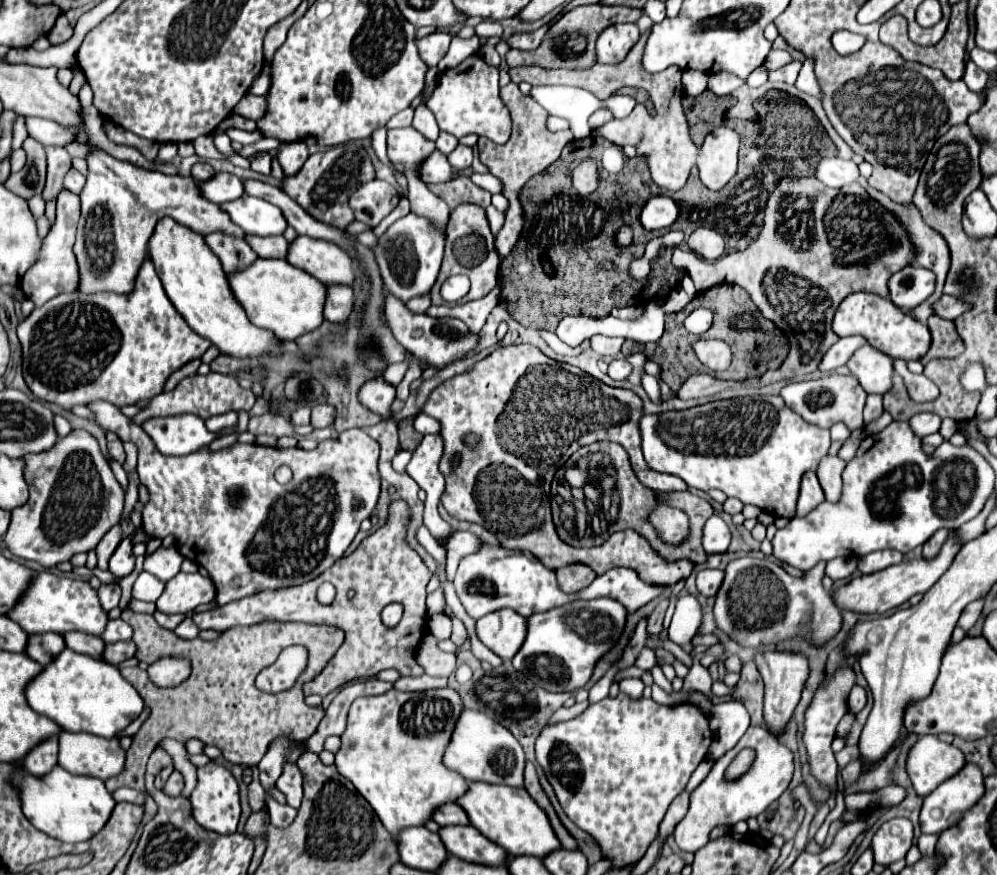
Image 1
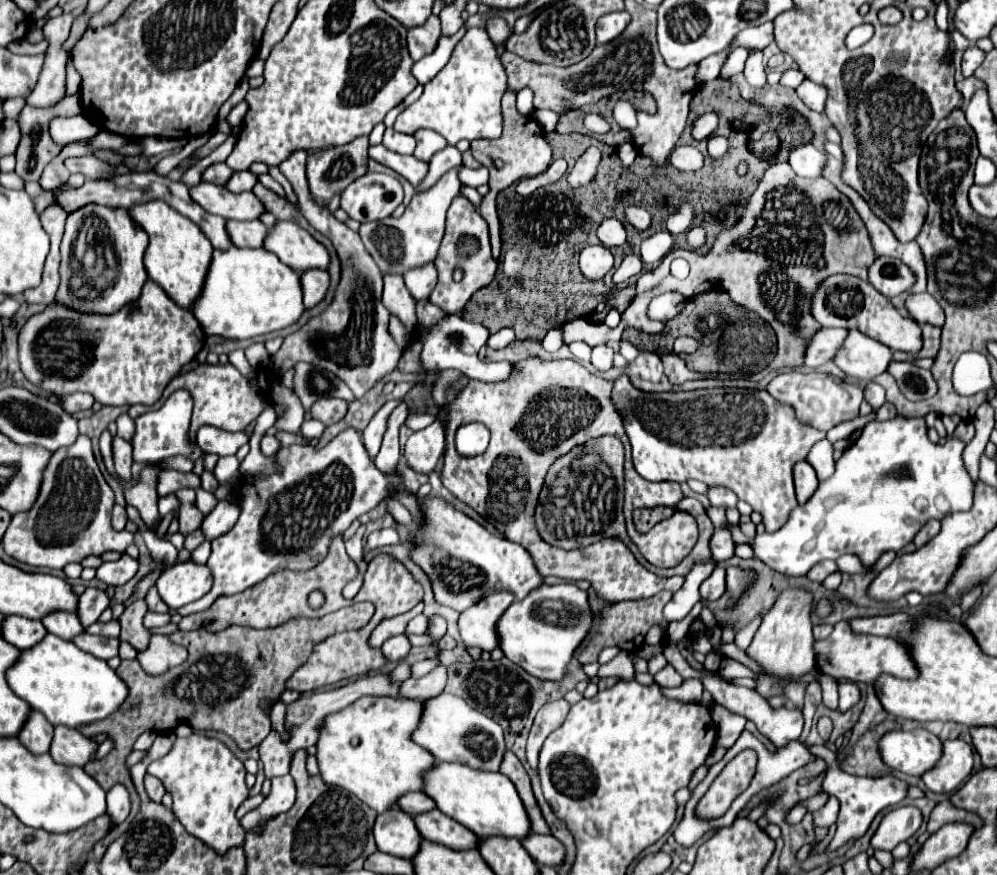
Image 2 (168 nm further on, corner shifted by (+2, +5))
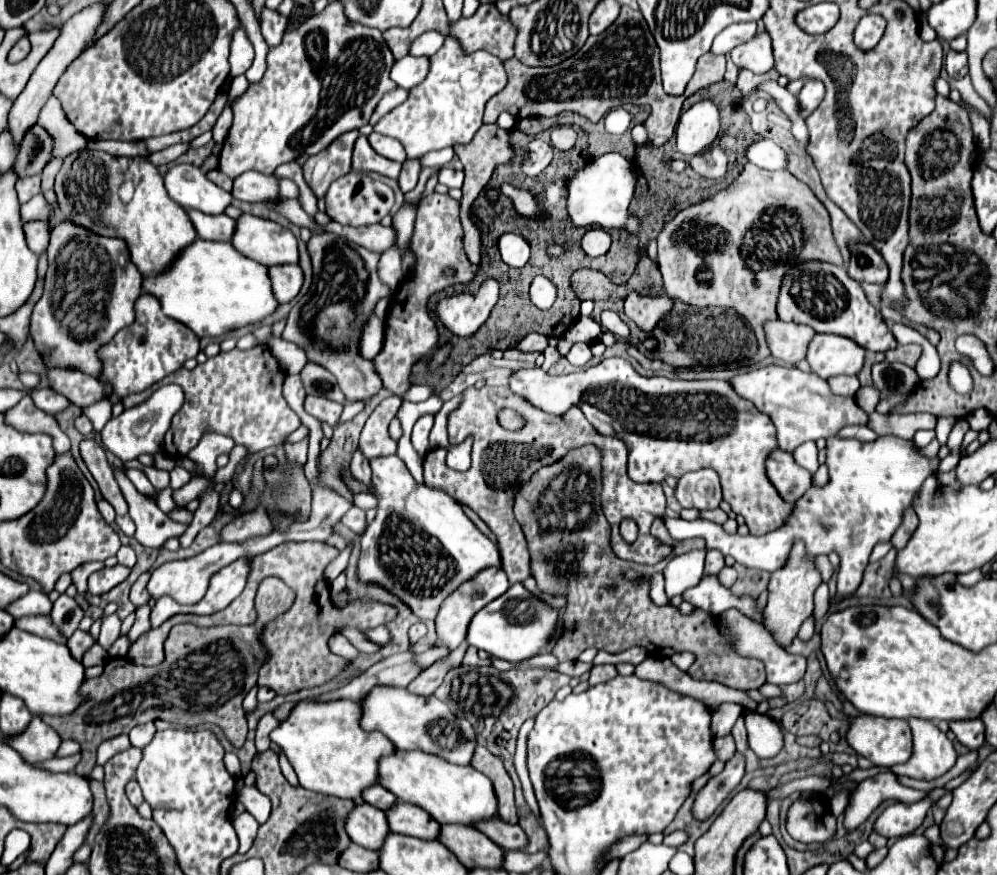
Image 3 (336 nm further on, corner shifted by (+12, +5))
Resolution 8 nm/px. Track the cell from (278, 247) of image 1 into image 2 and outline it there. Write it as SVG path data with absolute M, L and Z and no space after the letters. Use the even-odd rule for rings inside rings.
M227 220L225 228L233 246L239 246L239 248L261 248L263 238L267 234L267 226L261 224L259 220L249 220L249 222Z

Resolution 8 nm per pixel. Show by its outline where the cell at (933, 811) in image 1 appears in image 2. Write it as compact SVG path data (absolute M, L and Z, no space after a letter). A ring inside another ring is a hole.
M961 738L943 740L943 754L937 760L933 770L927 770L921 778L925 786L933 792L951 792L955 790L973 768L973 750Z

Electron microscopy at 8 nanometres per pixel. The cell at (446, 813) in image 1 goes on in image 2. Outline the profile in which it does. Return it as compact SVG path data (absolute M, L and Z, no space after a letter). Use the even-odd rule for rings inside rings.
M411 792L411 794L403 794L399 800L397 800L397 806L415 816L415 814L423 814L423 812L429 812L435 808L435 802L425 794L425 792Z

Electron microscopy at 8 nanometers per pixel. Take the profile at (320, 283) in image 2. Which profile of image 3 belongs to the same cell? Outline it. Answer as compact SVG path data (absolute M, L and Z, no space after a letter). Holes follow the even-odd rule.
M297 264L271 266L271 282L273 282L275 298L279 298L281 304L291 302L303 286L303 270Z

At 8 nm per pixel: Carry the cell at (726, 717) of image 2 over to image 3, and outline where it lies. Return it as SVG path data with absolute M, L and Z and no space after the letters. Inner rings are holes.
M721 704L717 710L711 712L711 732L713 736L727 736L735 726L737 718L741 716L739 704Z

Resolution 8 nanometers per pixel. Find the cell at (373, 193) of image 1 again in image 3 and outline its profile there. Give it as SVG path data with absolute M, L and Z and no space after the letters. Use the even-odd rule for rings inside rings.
M349 172L343 178L335 180L327 194L325 194L325 204L327 204L327 214L345 226L363 226L363 224L375 224L381 222L383 216L387 216L391 212L391 206L395 202L395 194L393 190L381 182L375 180L363 172Z

